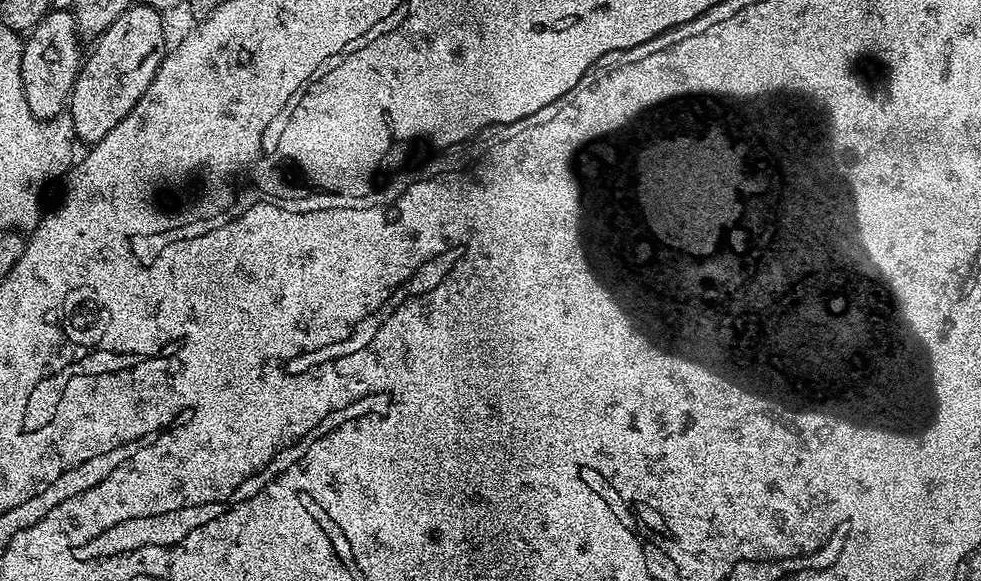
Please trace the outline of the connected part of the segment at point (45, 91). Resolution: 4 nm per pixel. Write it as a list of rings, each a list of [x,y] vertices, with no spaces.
[[[49,10],[27,33],[22,54],[22,86],[27,105],[40,120],[61,115],[69,101],[82,63],[82,52],[80,56],[76,40],[76,17],[68,10]]]

